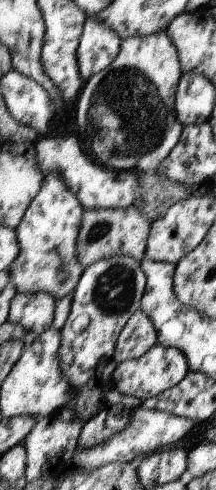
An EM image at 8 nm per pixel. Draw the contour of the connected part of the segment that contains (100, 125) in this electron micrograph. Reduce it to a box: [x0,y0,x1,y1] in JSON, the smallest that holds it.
[75,32,183,173]

